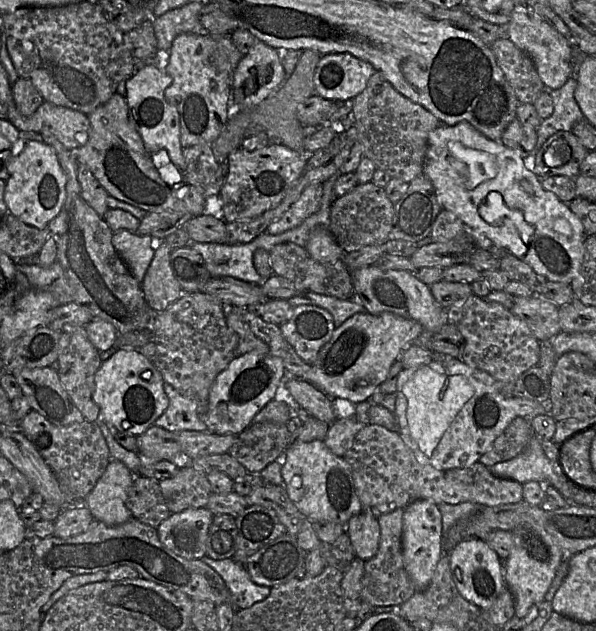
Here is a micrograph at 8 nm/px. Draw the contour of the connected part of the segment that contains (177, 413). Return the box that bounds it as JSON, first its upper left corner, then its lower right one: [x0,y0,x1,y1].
[154,382,207,432]

